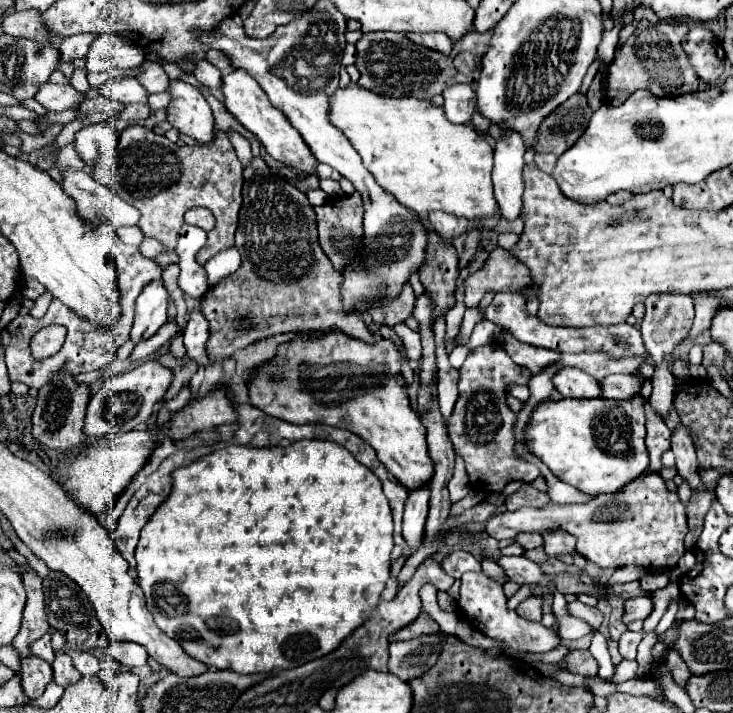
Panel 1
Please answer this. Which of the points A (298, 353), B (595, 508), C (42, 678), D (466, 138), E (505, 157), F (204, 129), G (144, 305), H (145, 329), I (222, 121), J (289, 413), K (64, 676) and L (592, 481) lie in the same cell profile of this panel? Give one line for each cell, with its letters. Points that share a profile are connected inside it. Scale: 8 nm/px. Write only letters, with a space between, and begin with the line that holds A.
A J
B
C
D
E
F
G H
I
K
L

